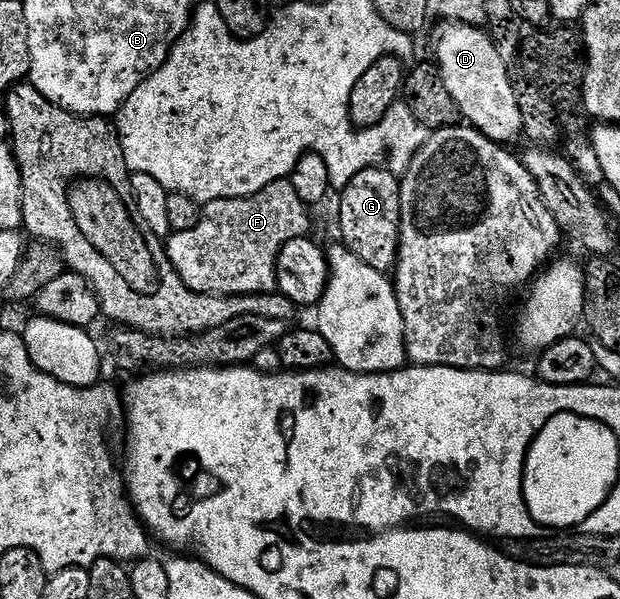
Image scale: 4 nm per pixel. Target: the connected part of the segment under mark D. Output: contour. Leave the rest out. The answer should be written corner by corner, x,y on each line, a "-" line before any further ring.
442,21
435,30
433,58
449,94
457,100
464,119
474,129
500,144
511,144
507,142
523,134
521,108
517,106
507,66
486,29

